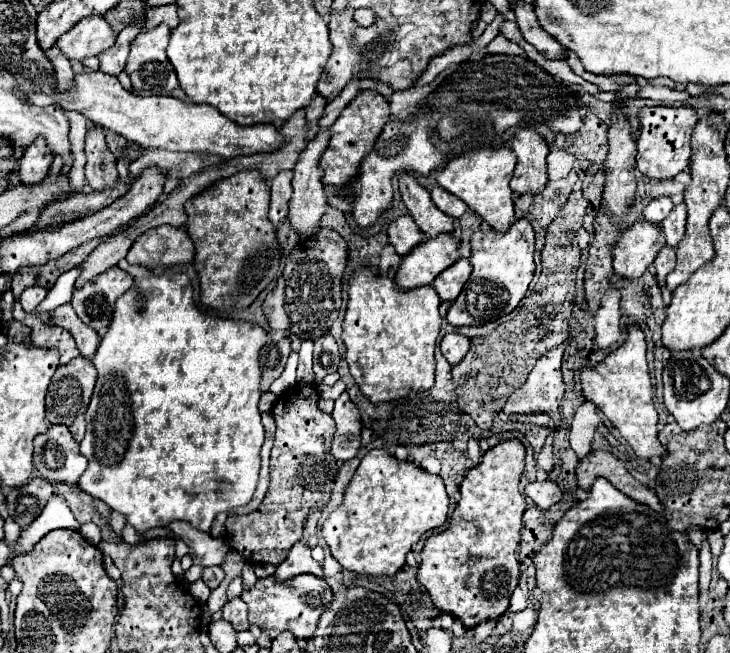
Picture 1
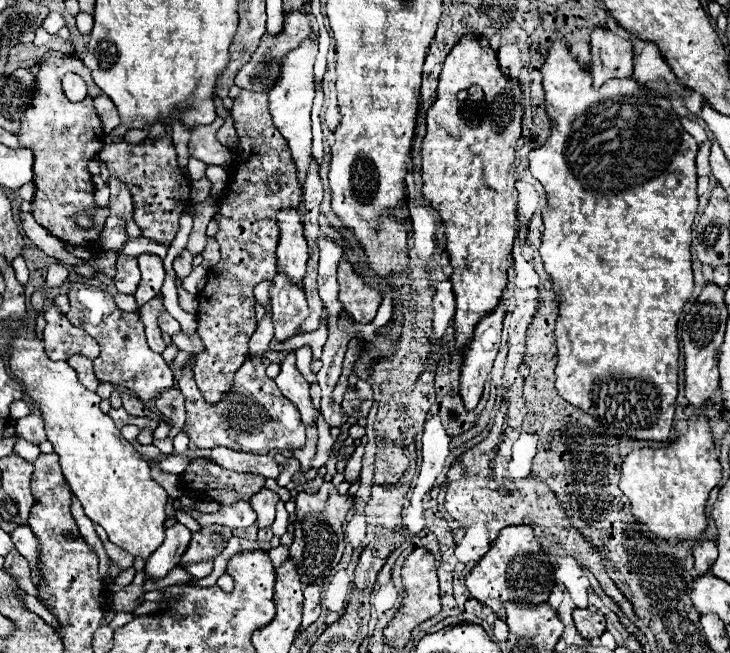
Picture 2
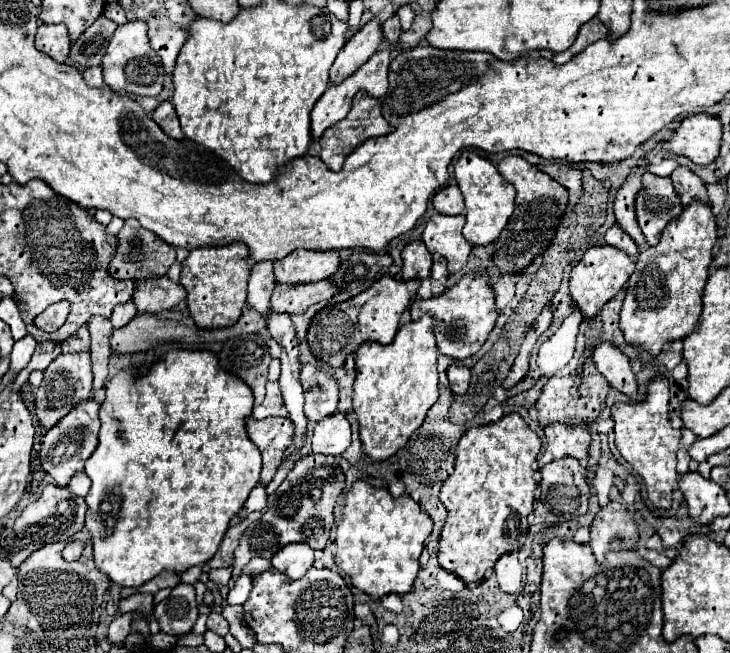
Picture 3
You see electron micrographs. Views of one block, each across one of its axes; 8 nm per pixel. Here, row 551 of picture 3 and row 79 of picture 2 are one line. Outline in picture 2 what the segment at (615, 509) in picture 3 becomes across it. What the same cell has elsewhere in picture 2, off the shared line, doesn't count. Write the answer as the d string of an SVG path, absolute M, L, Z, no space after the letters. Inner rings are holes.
M592 30L592 84L600 88L610 78L632 76L632 44L610 30Z

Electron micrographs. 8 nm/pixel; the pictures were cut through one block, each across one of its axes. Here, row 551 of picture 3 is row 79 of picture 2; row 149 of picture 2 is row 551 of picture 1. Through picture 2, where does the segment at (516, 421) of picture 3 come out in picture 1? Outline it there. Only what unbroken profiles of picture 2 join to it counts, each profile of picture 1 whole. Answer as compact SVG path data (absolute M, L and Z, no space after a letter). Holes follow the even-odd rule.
M518 438L504 440L490 448L478 466L468 470L462 486L460 486L460 502L450 518L446 530L432 534L420 556L420 570L418 582L428 590L432 602L442 612L450 612L462 620L466 628L474 628L476 624L502 616L508 608L510 594L514 592L520 576L520 562L516 558L516 548L520 544L520 530L522 530L522 514L526 510L526 500L520 494L520 476L524 472L524 446Z

